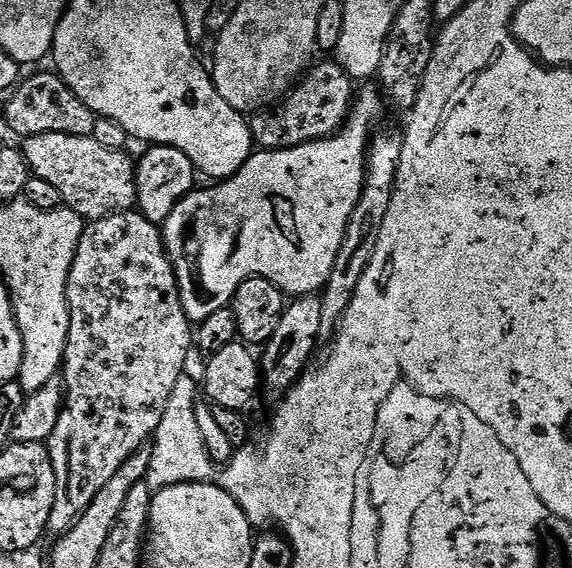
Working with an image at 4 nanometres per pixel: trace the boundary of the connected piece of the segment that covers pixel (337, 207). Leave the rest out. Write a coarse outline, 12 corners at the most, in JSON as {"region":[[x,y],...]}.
{"region":[[383,117],[265,149],[161,225],[185,315],[227,273],[315,295],[337,263]]}

